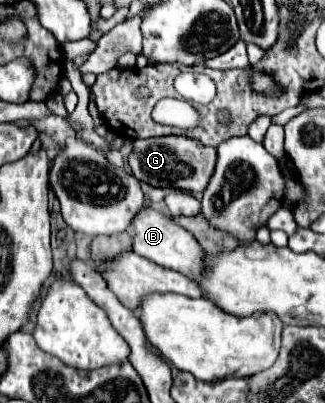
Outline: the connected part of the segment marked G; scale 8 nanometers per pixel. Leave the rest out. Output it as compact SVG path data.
M183 135L135 139L133 153L129 155L129 167L133 177L153 187L173 187L191 193L203 193L217 161L217 151L213 147L201 145L197 139Z

